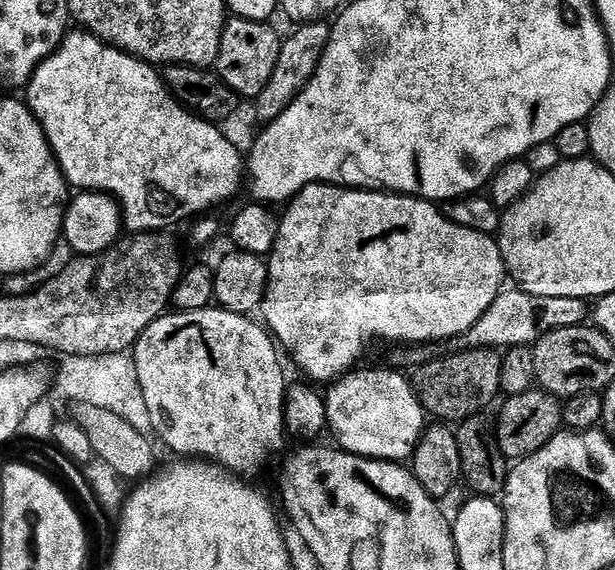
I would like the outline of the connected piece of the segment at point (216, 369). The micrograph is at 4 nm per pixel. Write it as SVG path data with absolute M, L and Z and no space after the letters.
M210 308L207 310L182 310L180 312L166 312L156 318L147 329L142 332L137 345L131 351L135 368L139 372L139 384L143 388L145 398L149 402L149 413L153 416L155 431L174 450L174 455L188 456L193 460L208 460L224 466L239 476L245 476L248 470L257 470L281 445L287 441L284 420L285 395L287 381L285 370L281 367L281 358L277 355L278 343L272 333L260 321L252 322L252 317L236 314L230 310Z

